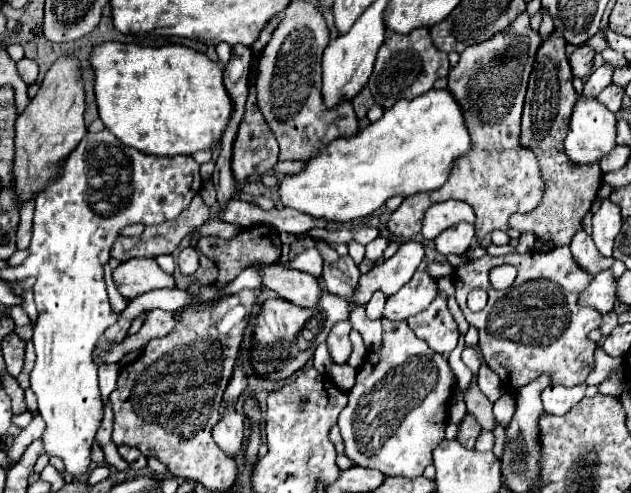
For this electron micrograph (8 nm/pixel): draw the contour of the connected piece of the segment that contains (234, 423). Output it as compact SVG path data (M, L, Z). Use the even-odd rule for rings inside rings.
M229 409L227 415L215 425L213 439L227 453L227 457L239 457L243 453L243 441L245 441L245 423L243 417L235 409Z

